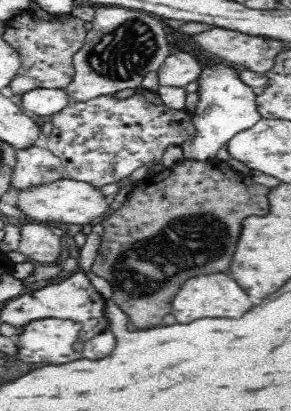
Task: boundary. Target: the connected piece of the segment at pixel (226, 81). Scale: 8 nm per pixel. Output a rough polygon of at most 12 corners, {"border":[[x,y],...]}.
{"border":[[198,53],[185,160],[215,158],[260,119],[241,67]]}

